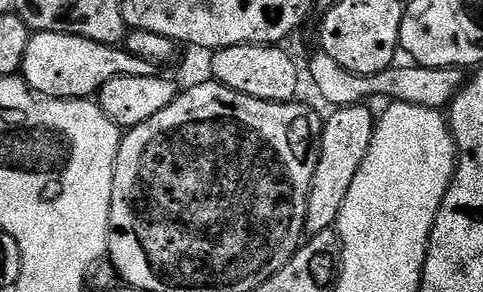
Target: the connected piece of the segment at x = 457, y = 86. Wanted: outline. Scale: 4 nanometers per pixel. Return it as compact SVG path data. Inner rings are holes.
M316 51L312 62L308 65L308 73L312 76L321 99L328 104L328 107L359 105L367 102L369 100L367 97L380 96L388 97L387 99L392 101L406 101L431 109L443 110L452 104L456 94L466 84L466 73L463 68L447 69L446 67L426 67L415 63L407 64L397 64L381 73L363 77L354 71L346 71L346 67L342 67L342 63L336 62L335 59L330 59L330 55Z

